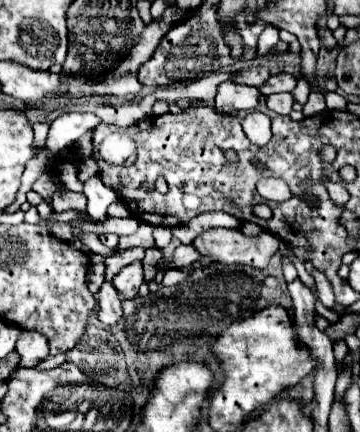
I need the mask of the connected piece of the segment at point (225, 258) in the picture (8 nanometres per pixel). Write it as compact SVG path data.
M212 228L198 234L192 244L202 256L216 264L266 268L270 256L278 252L280 238L272 236L270 232L246 236L240 228Z

